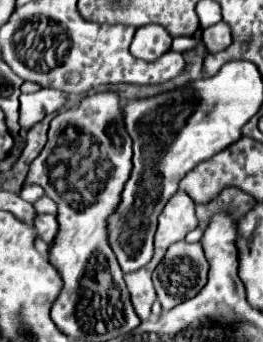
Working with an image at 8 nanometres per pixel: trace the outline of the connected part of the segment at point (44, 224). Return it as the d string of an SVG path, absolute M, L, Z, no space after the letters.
M37 214L35 218L35 228L37 228L37 234L47 242L51 244L51 238L55 236L57 232L57 220L53 214Z

